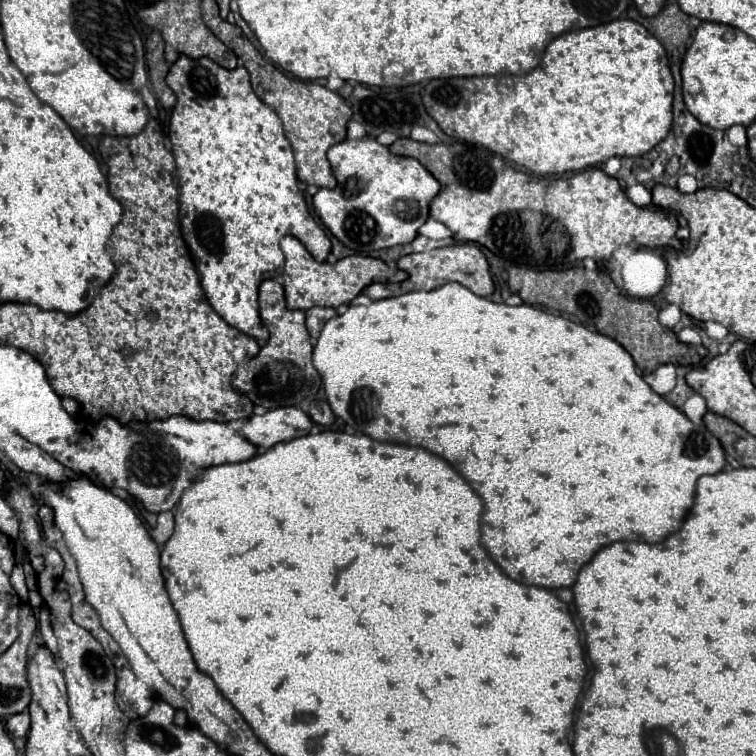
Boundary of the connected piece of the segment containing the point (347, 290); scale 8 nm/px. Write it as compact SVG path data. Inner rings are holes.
M284 236L280 242L280 248L286 256L282 280L284 280L284 292L286 292L286 304L290 310L310 310L314 306L324 308L338 308L348 306L356 296L362 294L362 290L374 282L404 282L408 278L402 270L392 270L384 260L368 258L368 256L348 256L338 260L336 264L328 262L316 262L312 254L302 246L302 242L294 236Z

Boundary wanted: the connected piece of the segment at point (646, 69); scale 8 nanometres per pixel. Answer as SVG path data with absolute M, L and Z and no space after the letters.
M614 20L554 38L542 56L542 64L528 76L430 80L422 90L422 102L448 136L480 144L534 174L564 174L600 166L612 156L646 154L666 138L672 126L673 94L674 79L664 46L642 24Z

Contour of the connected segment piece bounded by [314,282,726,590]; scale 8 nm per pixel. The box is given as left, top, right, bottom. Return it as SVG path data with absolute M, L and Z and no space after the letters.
M458 282L444 284L432 292L408 292L396 298L372 302L370 306L348 306L344 314L328 320L314 346L316 370L320 374L326 398L336 416L356 432L378 442L420 446L448 464L452 464L484 502L482 544L490 558L516 582L542 586L548 590L572 588L578 572L598 550L622 540L656 544L680 530L694 502L696 482L704 474L718 474L726 466L720 440L706 426L690 422L678 408L658 396L634 366L632 356L612 338L580 323L572 322L539 307L520 304L506 306L472 294Z

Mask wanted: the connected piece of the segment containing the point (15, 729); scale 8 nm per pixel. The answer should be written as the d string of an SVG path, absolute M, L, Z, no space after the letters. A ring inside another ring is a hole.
M24 710L24 712L20 712L20 714L10 716L8 722L6 722L6 728L8 728L8 732L10 732L12 736L16 736L16 738L18 738L18 736L26 736L28 730L30 730L30 712Z

